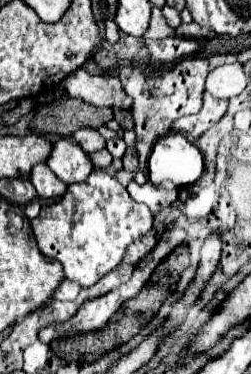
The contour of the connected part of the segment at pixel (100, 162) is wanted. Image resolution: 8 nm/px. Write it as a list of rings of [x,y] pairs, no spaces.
[[[101,150],[101,152],[95,152],[93,156],[91,156],[91,162],[93,162],[93,166],[95,168],[109,168],[111,166],[111,154],[107,152],[107,150]]]

